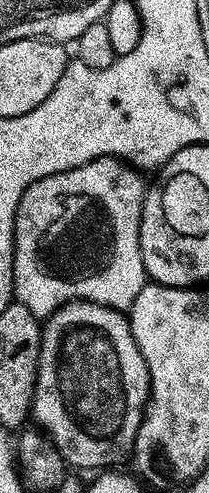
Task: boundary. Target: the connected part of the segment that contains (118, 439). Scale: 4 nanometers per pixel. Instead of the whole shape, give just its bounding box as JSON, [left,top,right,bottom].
[33,301,150,471]

